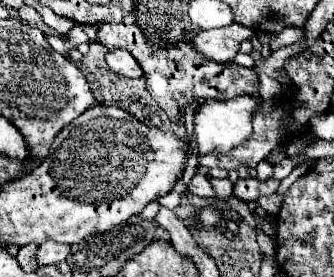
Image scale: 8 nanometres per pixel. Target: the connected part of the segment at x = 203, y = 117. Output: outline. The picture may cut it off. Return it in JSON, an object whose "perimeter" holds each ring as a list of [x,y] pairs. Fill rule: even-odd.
{"perimeter":[[[248,94],[232,100],[206,100],[202,106],[198,106],[194,114],[194,140],[198,154],[228,154],[232,148],[246,142],[246,138],[250,138],[252,134],[252,118],[258,108],[260,102]]]}

